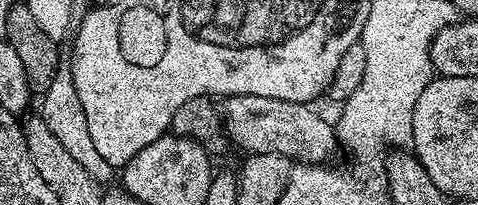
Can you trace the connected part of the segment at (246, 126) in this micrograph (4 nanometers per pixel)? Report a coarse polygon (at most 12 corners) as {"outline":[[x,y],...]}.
{"outline":[[229,95],[221,126],[243,153],[326,164],[337,131],[314,106]]}

